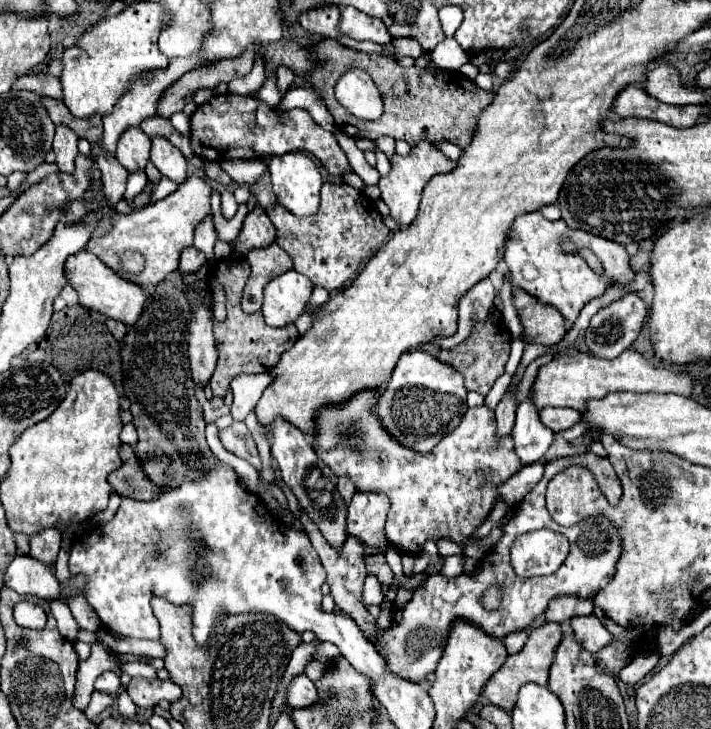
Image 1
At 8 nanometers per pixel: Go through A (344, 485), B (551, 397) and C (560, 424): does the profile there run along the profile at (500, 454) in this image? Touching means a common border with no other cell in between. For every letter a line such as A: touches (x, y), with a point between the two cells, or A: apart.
A: touches (351, 481)
B: apart
C: apart

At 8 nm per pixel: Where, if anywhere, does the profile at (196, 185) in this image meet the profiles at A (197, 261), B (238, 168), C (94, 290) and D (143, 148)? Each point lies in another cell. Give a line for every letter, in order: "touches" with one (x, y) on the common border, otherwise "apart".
A: touches (180, 254)
B: apart
C: touches (114, 270)
D: apart

